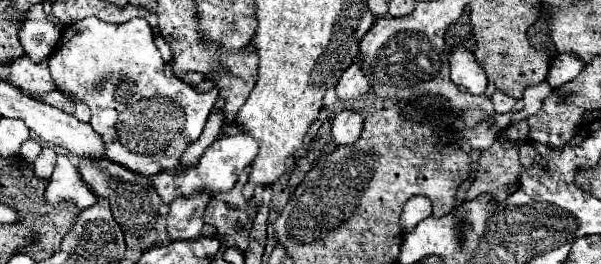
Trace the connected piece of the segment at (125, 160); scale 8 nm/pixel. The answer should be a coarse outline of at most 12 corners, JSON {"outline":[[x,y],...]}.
{"outline":[[142,17],[64,27],[50,71],[108,159],[178,167],[218,89],[162,61]]}

